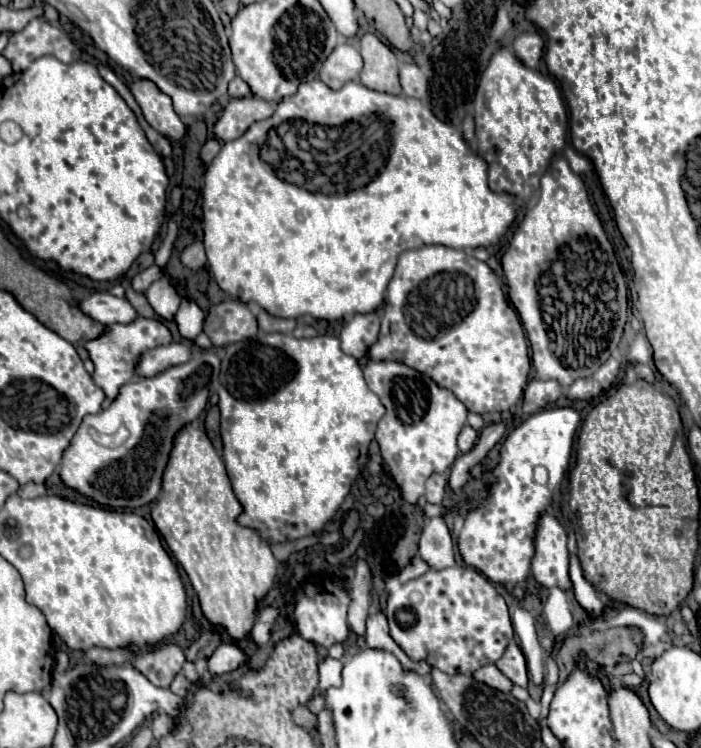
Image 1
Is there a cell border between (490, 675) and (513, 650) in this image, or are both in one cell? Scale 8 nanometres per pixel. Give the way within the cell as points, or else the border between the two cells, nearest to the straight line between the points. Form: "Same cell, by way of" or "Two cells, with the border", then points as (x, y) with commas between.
Two cells, with the border (495, 663), (497, 668), (514, 685)

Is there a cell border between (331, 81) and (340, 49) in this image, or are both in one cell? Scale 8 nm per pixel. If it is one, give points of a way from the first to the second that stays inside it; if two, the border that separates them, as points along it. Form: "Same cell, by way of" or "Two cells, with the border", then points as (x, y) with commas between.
Same cell, by way of (331, 65)

